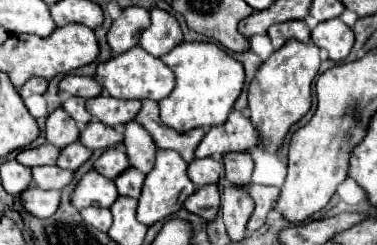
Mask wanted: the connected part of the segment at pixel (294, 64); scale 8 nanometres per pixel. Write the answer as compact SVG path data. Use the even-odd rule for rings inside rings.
M287 41L281 49L273 51L259 67L255 79L249 85L249 109L251 123L259 131L259 139L269 153L277 153L283 147L283 139L291 125L295 125L311 107L311 83L319 71L319 49L313 43Z

